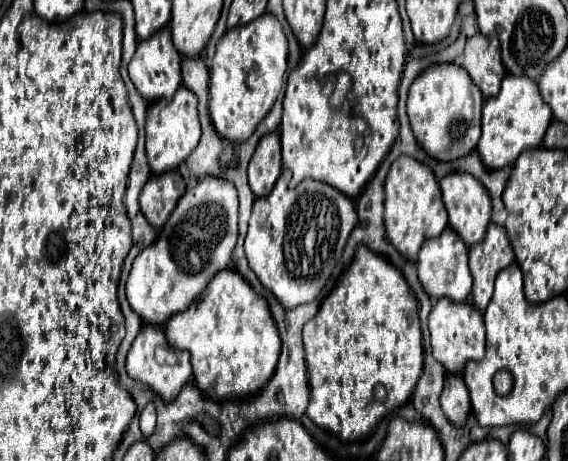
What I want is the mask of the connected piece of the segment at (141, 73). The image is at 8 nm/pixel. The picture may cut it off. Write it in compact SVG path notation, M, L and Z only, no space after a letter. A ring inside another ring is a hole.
M162 27L152 37L138 41L136 53L128 65L128 73L130 73L130 79L136 87L136 91L140 91L140 95L144 95L144 99L148 103L152 103L156 99L172 99L172 95L176 93L176 89L180 87L180 81L182 81L180 63L182 63L182 57L172 43L170 27Z

